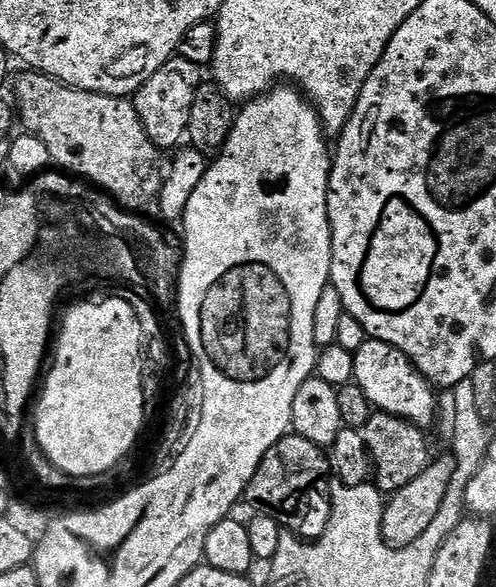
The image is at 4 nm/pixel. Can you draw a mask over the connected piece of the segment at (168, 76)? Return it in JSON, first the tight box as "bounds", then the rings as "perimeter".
{"bounds":[133,55,204,150],"perimeter":[[[175,55],[133,94],[134,109],[140,123],[150,136],[151,143],[158,146],[159,150],[173,150],[179,144],[177,141],[186,137],[188,115],[192,115],[192,99],[196,99],[196,91],[204,83],[204,77],[198,69],[201,69],[199,62]]]}

